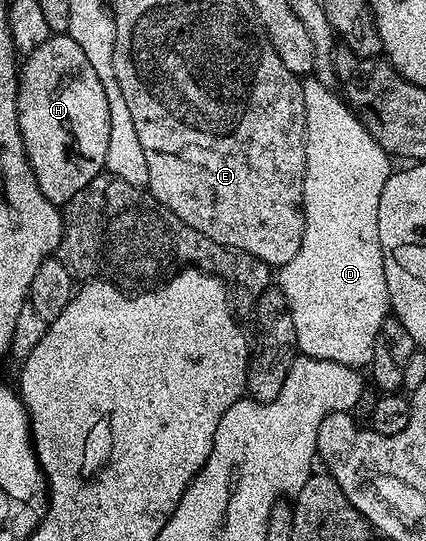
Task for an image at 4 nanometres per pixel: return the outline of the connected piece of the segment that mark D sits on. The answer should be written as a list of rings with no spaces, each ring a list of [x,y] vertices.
[[[308,77],[301,82],[300,88],[306,109],[304,232],[300,252],[279,268],[278,286],[288,302],[290,317],[294,317],[300,355],[364,369],[372,361],[374,337],[378,337],[382,321],[390,315],[382,245],[378,241],[378,197],[382,197],[382,189],[392,176],[394,164],[388,152],[360,124],[360,116],[337,92],[335,95],[332,87]]]

